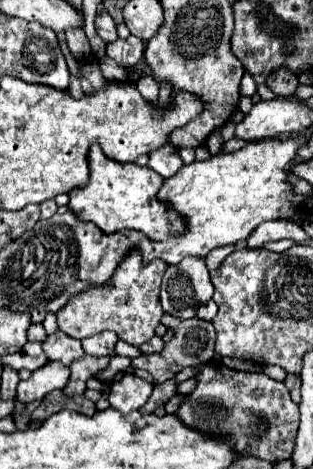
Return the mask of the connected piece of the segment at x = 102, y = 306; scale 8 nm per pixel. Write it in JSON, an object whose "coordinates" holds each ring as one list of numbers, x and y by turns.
{"coordinates":[[129,253,119,263,109,283,75,295,63,309,57,311,59,329,75,339,85,339,109,329,115,331,121,341,139,347,155,335,155,327,161,323,163,309,159,303,159,285,165,269,167,263,163,261,151,261,143,267,141,257,137,253]]}

